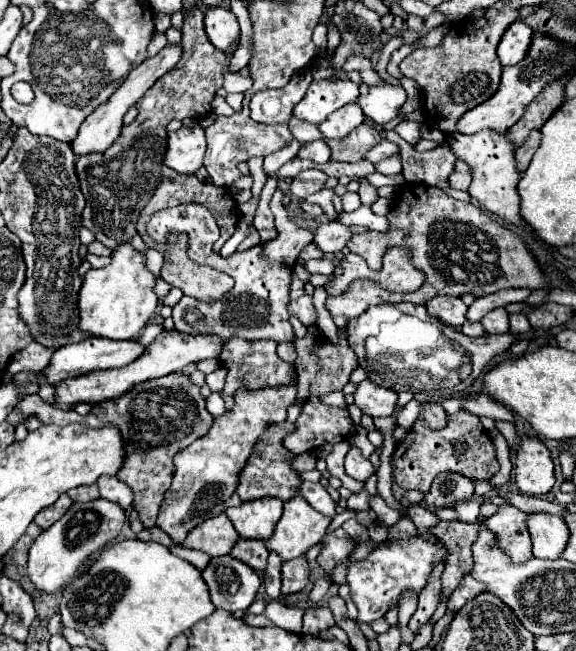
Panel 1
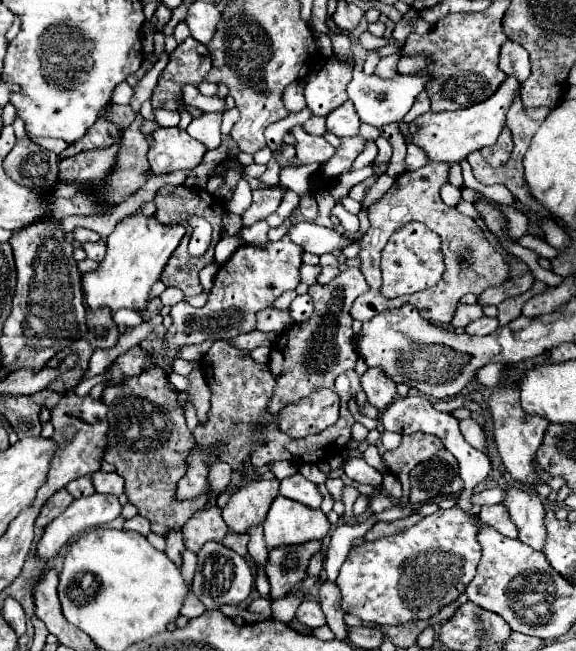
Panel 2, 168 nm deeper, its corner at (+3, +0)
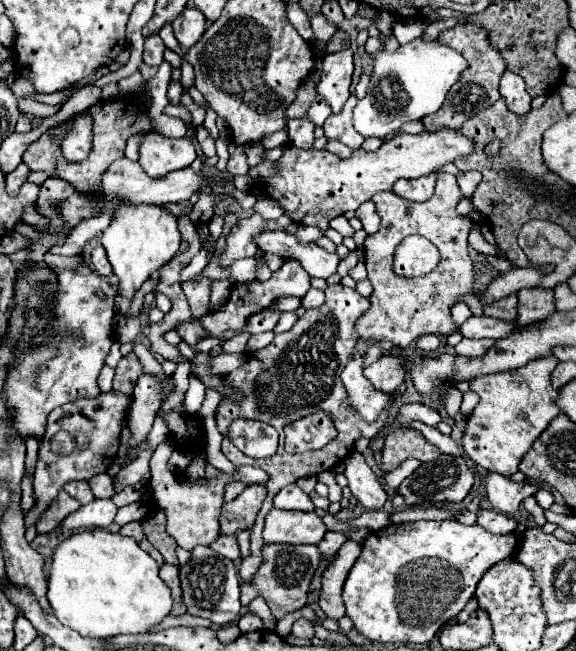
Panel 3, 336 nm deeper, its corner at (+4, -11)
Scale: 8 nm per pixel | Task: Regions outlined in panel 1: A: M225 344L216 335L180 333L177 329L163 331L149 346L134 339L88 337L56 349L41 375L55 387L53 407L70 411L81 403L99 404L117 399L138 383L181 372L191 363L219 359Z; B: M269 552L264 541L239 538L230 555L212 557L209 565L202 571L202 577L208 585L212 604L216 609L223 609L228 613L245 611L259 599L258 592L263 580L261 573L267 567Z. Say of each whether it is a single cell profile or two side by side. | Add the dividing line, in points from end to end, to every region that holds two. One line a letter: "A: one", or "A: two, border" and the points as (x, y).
A: two, border (148, 346), (128, 364), (91, 370), (83, 374), (67, 377), (53, 385)
B: two, border (229, 555), (249, 564), (260, 573)

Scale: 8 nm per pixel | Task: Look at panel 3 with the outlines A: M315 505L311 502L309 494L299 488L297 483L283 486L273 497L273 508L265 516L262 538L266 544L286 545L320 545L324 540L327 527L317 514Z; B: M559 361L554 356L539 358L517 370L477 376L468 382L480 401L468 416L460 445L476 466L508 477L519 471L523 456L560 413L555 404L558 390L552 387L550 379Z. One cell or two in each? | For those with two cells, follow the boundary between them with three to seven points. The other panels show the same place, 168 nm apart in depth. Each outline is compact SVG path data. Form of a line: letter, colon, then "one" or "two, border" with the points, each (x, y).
A: two, border (273, 507), (305, 512), (313, 511)
B: one

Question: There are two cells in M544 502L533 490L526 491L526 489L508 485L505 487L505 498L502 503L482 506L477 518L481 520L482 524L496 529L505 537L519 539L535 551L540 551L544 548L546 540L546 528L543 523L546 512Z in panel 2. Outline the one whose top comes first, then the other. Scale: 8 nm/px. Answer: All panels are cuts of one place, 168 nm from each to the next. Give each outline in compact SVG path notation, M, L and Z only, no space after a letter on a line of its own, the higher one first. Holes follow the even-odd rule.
M508 485L505 487L505 498L501 503L508 509L509 517L514 525L516 525L518 532L517 539L529 547L532 547L535 551L542 550L546 540L546 528L543 523L546 512L544 502L545 501L541 500L541 497L536 495L533 490L526 491L526 489Z
M502 504L482 506L480 514L477 516L482 524L488 525L511 539L517 539L518 532L516 525L510 519L508 509Z

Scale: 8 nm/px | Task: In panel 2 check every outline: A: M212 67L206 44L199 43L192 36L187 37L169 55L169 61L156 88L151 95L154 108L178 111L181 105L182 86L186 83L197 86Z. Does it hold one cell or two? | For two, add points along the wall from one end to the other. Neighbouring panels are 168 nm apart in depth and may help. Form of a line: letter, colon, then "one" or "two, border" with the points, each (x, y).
A: one

